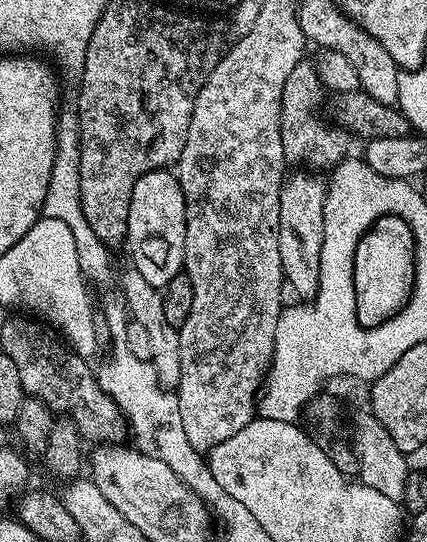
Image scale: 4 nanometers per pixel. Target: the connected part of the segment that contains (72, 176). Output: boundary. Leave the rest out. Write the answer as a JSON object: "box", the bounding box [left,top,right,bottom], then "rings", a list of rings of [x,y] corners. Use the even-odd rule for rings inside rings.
{"box":[43,109,128,314],"rings":[[[61,109],[58,114],[56,123],[56,155],[54,156],[54,168],[50,168],[50,184],[46,192],[46,200],[44,201],[43,217],[50,220],[62,220],[62,224],[66,224],[66,228],[70,228],[70,232],[74,235],[74,249],[78,252],[78,268],[84,273],[85,279],[94,287],[95,293],[98,295],[98,306],[105,310],[108,314],[128,314],[128,305],[124,302],[123,293],[118,289],[117,279],[112,278],[112,258],[110,248],[98,239],[94,230],[90,228],[86,222],[86,216],[82,212],[82,204],[79,198],[79,156],[80,156],[80,115],[75,109]]]}

